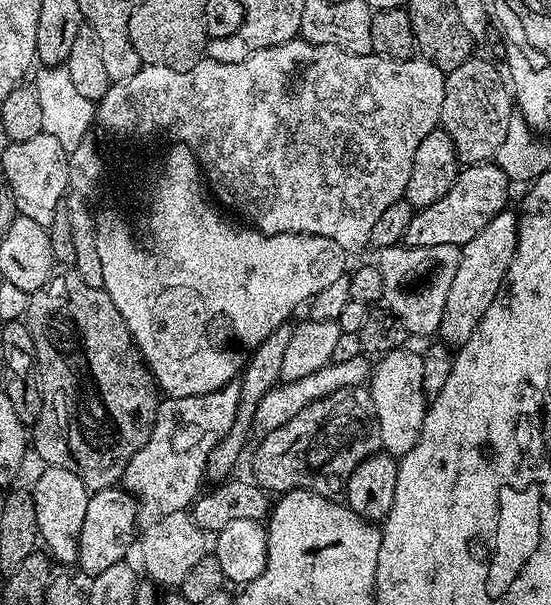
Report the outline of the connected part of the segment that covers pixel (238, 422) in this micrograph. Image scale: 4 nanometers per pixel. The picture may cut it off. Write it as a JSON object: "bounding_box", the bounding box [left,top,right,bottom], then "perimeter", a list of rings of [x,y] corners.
{"bounding_box":[205,322,294,482],"perimeter":[[[286,322],[275,330],[271,330],[271,334],[267,334],[267,338],[263,338],[263,342],[259,342],[259,346],[253,351],[249,357],[249,363],[245,365],[240,377],[241,393],[239,394],[239,414],[235,414],[235,422],[231,426],[231,430],[219,442],[219,446],[215,446],[215,450],[211,450],[211,454],[207,458],[207,466],[205,467],[206,477],[213,482],[224,482],[234,475],[233,467],[241,460],[241,451],[245,448],[245,439],[248,438],[249,432],[254,429],[253,415],[259,406],[259,402],[263,402],[263,398],[273,387],[281,380],[281,371],[283,370],[283,354],[287,351],[287,346],[291,342],[291,334],[294,325]]]}

